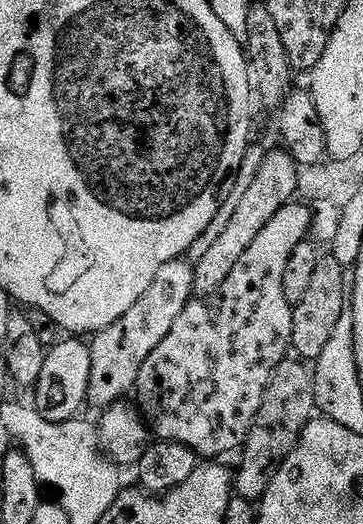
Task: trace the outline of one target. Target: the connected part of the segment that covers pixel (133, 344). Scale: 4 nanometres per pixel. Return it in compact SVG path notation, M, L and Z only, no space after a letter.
M179 259L164 263L160 271L156 271L156 279L108 327L93 334L89 342L91 351L91 377L88 383L86 400L90 405L107 407L116 404L118 401L129 398L135 392L140 375L140 367L144 367L144 359L164 343L164 335L172 331L172 323L180 319L180 311L194 297L194 267L189 260Z

